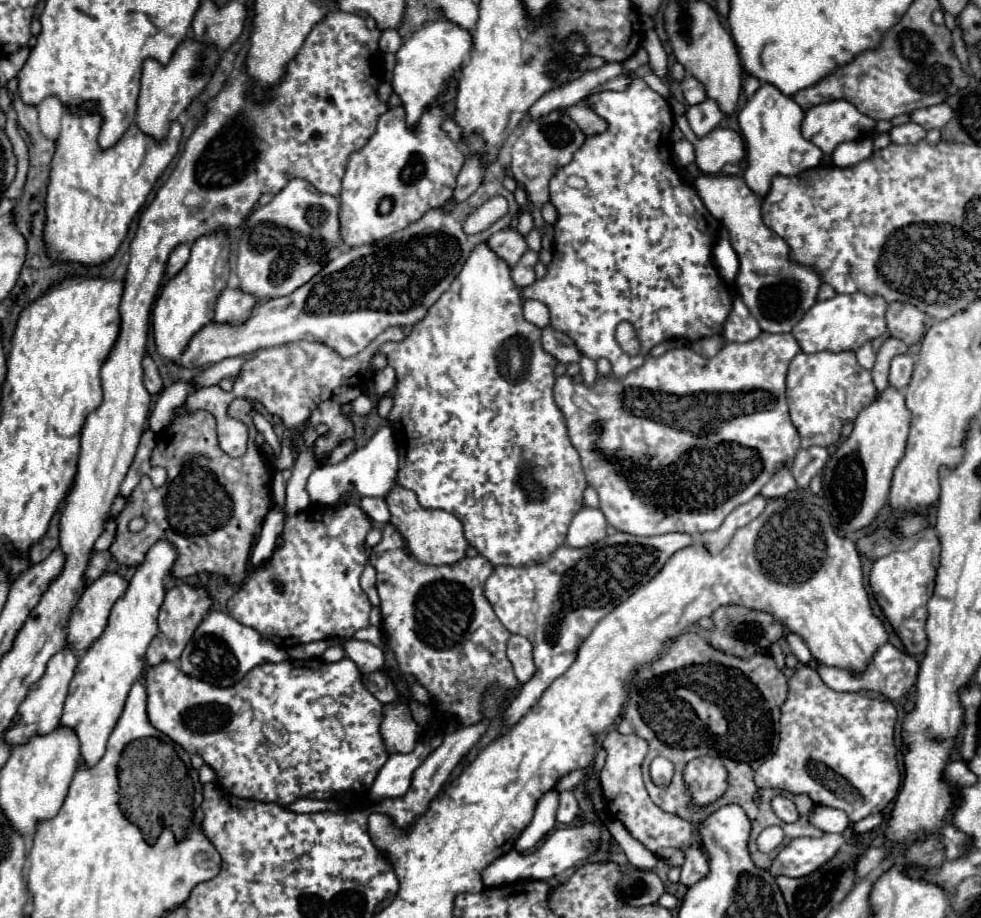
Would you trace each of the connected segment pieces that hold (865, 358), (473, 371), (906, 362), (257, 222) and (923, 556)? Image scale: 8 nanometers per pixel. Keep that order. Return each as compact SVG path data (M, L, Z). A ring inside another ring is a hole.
M869 341L863 345L861 349L856 352L856 357L863 368L871 369L876 359L872 342Z
M479 243L469 259L465 261L461 273L455 277L453 285L439 297L437 303L429 307L429 313L413 327L411 335L405 341L383 343L377 351L387 359L387 365L397 373L397 385L393 391L393 409L389 415L389 423L395 433L397 451L399 451L399 485L417 493L419 503L425 509L445 509L453 513L465 527L465 537L469 545L473 545L479 555L487 557L493 565L513 565L513 567L529 567L541 561L547 561L557 547L565 543L567 527L577 511L583 509L583 491L587 487L585 473L581 467L581 459L577 449L571 445L565 419L553 399L555 385L555 365L557 361L543 351L541 347L541 329L533 323L527 323L521 309L521 293L515 287L511 275L511 267L489 249L487 243Z
M897 355L891 361L891 369L889 369L889 385L893 385L895 389L903 389L907 387L911 373L913 373L913 357L911 355Z
M291 179L287 187L273 197L265 207L257 207L249 219L245 221L245 233L239 239L237 251L237 277L239 289L253 293L259 301L277 295L289 295L297 287L305 285L315 273L319 273L325 265L325 257L331 249L339 247L339 221L337 221L339 201L333 195L325 195L317 191L305 179Z
M929 527L925 533L919 535L915 547L911 547L909 551L893 551L877 559L869 575L869 585L875 593L877 603L881 605L885 617L889 619L895 633L901 637L905 649L911 655L923 653L927 647L927 635L925 635L927 601L933 591L935 571L939 565L939 551L941 551L939 539L933 527Z

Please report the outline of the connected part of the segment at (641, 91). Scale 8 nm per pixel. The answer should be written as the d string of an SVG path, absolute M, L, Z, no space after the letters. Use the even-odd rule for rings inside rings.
M633 77L633 81L629 83L629 89L625 91L617 91L617 93L609 93L609 91L601 91L601 93L593 93L589 97L585 97L585 105L597 113L601 119L607 121L607 129L603 133L595 133L595 135L587 135L585 143L581 145L581 149L577 149L577 153L573 155L573 161L561 169L557 169L557 173L551 179L551 203L555 205L559 219L553 225L555 229L555 245L553 245L553 259L547 265L547 275L543 279L537 279L533 285L525 287L521 293L525 299L537 299L541 303L545 303L549 307L551 313L551 327L555 331L561 331L565 335L569 335L573 339L573 343L577 345L577 349L593 359L599 361L601 357L607 359L613 367L613 375L617 379L625 379L633 369L641 367L645 361L645 355L661 341L665 339L673 339L673 337L685 337L689 339L691 333L703 333L703 337L709 337L717 331L723 329L727 315L733 309L733 301L729 295L729 289L725 285L725 281L721 279L715 261L713 261L713 245L719 233L719 223L711 217L711 213L705 209L701 197L697 197L697 191L693 189L693 185L685 183L671 161L671 127L673 127L673 111L671 105L667 103L667 99L663 99L659 93L655 93L641 77ZM621 321L629 321L635 331L637 337L641 341L641 353L631 357L627 353L621 351L621 347L615 341L615 327Z

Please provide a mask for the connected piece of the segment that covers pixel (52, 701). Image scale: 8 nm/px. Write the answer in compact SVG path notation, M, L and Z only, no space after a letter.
M65 645L57 655L53 655L47 663L47 671L43 675L43 679L29 691L29 695L25 697L25 701L21 703L21 709L17 709L17 719L11 725L11 729L5 733L5 741L9 747L13 745L25 745L25 741L29 741L29 737L37 737L37 735L45 735L51 733L57 725L59 725L59 717L61 717L61 709L63 709L63 701L67 697L69 691L69 683L75 671L75 655L69 651L69 647Z

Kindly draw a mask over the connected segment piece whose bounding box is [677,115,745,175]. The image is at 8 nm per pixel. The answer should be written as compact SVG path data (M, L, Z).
M681 115L677 117L677 125L685 133L685 139L693 143L695 155L697 155L697 167L707 173L715 175L721 173L725 163L741 163L745 157L745 145L737 131L717 127L705 137L693 135L687 119Z

